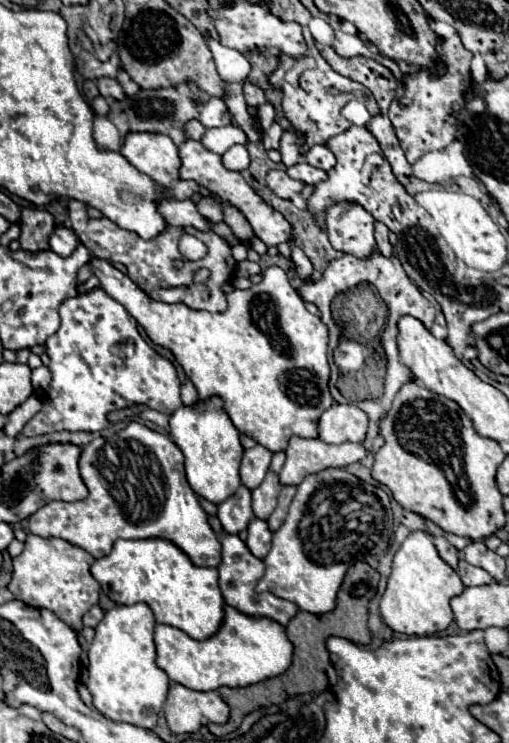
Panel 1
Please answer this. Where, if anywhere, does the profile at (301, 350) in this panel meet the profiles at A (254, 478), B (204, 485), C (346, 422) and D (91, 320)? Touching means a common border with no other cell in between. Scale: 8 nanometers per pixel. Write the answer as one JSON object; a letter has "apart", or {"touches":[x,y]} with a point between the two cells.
{"A":{"touches":[265,447]},"B":{"touches":[224,409]},"C":{"touches":[320,417]},"D":{"touches":[120,304]}}

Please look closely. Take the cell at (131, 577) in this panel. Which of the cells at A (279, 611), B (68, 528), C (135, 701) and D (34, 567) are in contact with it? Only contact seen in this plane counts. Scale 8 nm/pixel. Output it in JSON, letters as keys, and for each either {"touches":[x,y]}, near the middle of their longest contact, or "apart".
{"A":{"touches":[218,586]},"B":{"touches":[160,538]},"C":{"touches":[142,602]},"D":{"touches":[94,577]}}

